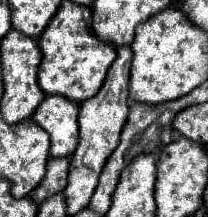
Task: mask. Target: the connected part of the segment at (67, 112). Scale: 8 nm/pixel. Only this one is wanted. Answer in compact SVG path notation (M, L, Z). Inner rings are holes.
M47 96L33 120L51 136L51 156L71 156L79 144L79 104L65 96Z

